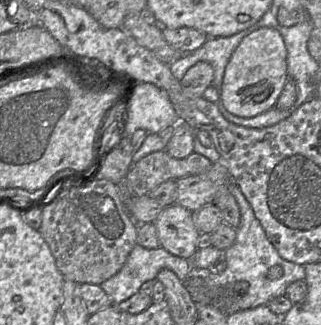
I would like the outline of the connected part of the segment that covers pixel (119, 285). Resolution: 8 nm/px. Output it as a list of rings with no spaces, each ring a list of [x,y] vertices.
[[[137,244],[129,254],[121,270],[100,284],[100,286],[110,297],[113,303],[112,305],[117,305],[137,294],[145,282],[157,280],[157,275],[162,269],[173,271],[177,277],[186,284],[190,278],[191,266],[190,260],[175,256],[163,247],[147,249]]]

